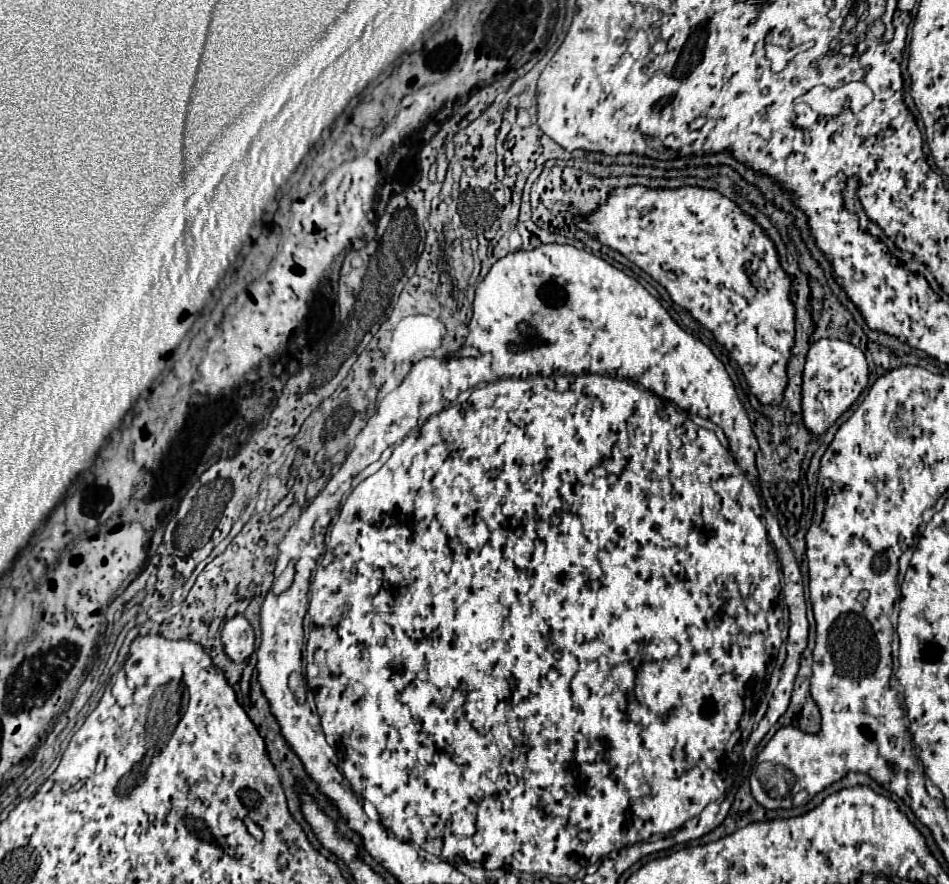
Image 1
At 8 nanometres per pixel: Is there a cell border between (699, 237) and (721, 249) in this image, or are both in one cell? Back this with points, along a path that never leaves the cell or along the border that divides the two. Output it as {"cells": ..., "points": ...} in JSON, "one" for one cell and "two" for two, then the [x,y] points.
{"cells":"one","points":[[719,239]]}

